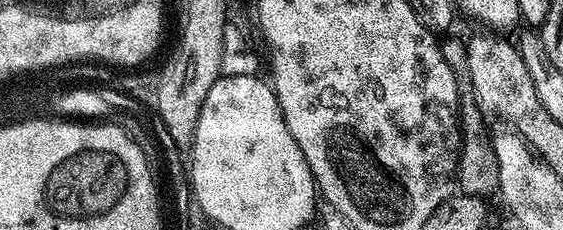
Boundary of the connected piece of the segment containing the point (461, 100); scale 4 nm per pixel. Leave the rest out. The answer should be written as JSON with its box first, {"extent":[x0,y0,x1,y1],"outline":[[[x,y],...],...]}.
{"extent":[440,37,500,199],"outline":[[[446,37],[441,38],[440,44],[442,47],[442,54],[444,55],[444,63],[448,63],[448,67],[452,67],[452,75],[456,79],[456,91],[458,92],[458,127],[462,131],[462,147],[458,150],[458,172],[456,174],[456,185],[461,192],[466,193],[469,197],[481,197],[483,199],[489,198],[489,193],[492,194],[497,190],[498,187],[498,176],[500,175],[500,167],[496,163],[496,151],[494,150],[494,139],[491,133],[491,130],[486,130],[486,125],[488,125],[488,119],[480,111],[480,107],[476,103],[476,95],[472,91],[472,75],[468,71],[468,51],[466,50],[466,41],[463,38],[458,37]]]}

